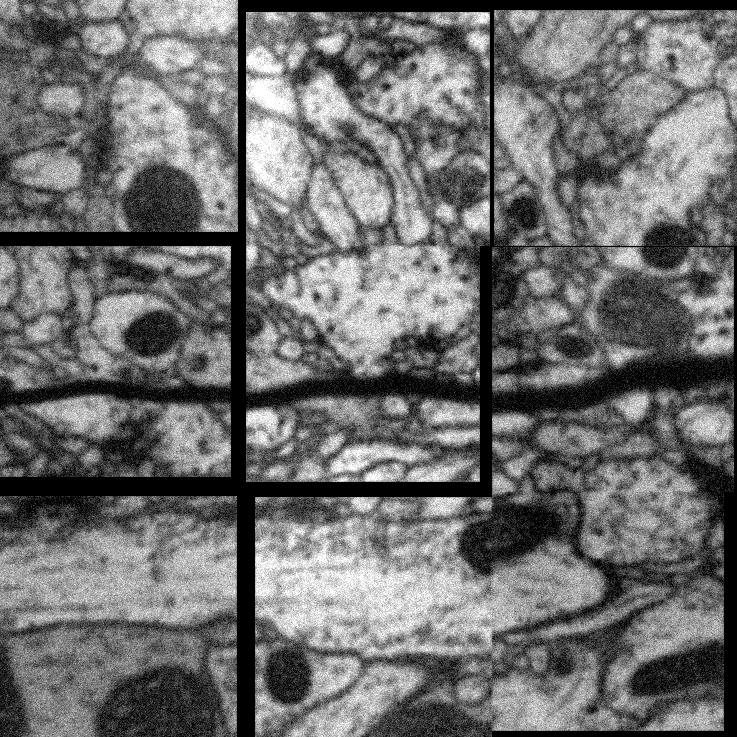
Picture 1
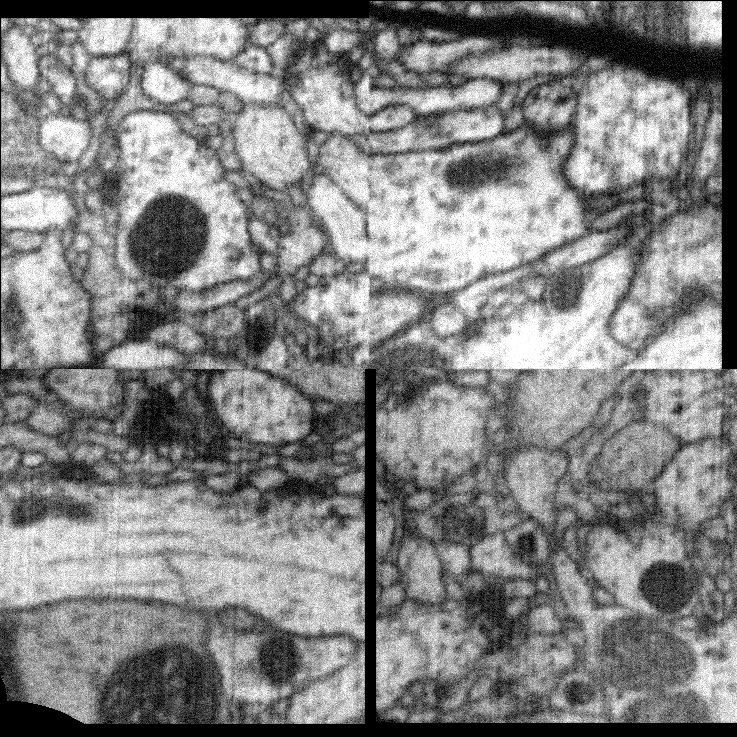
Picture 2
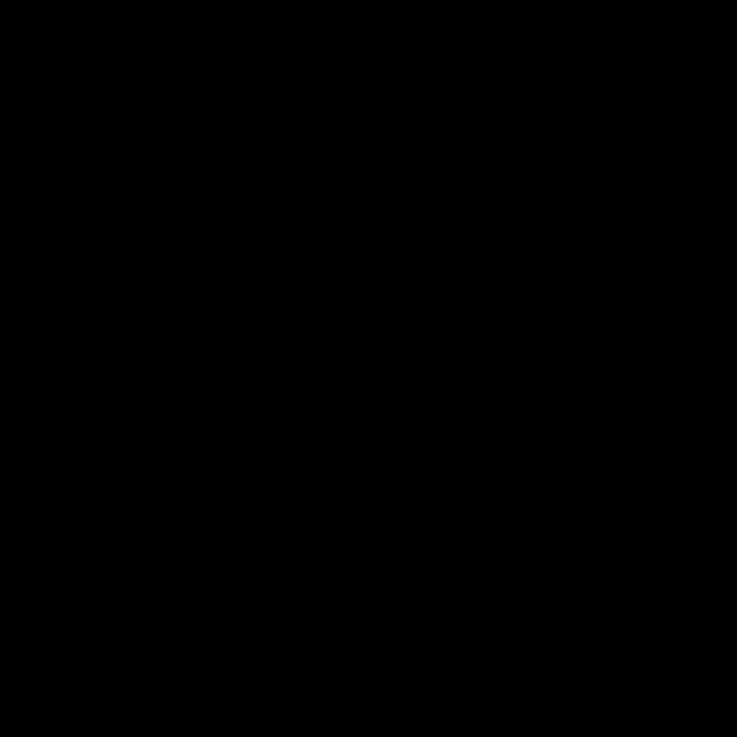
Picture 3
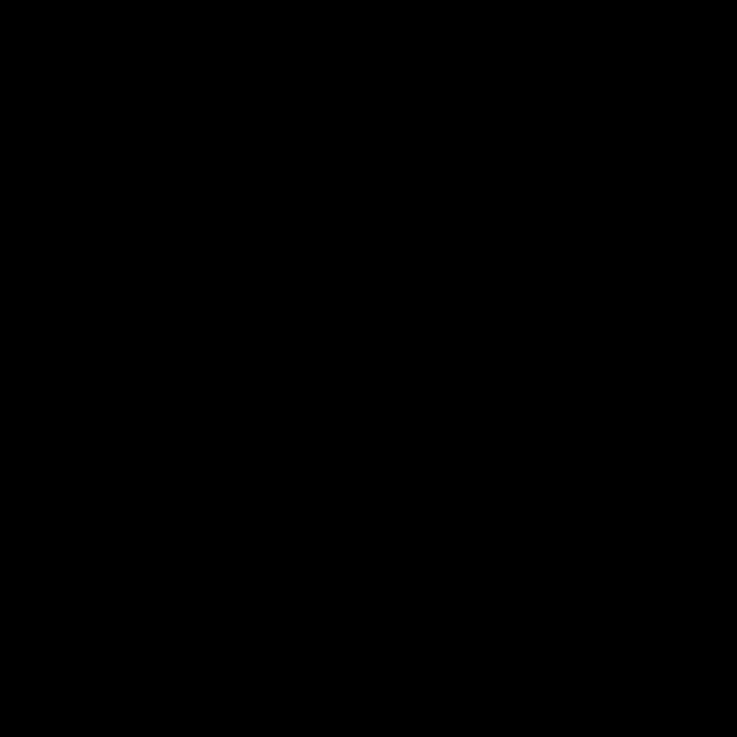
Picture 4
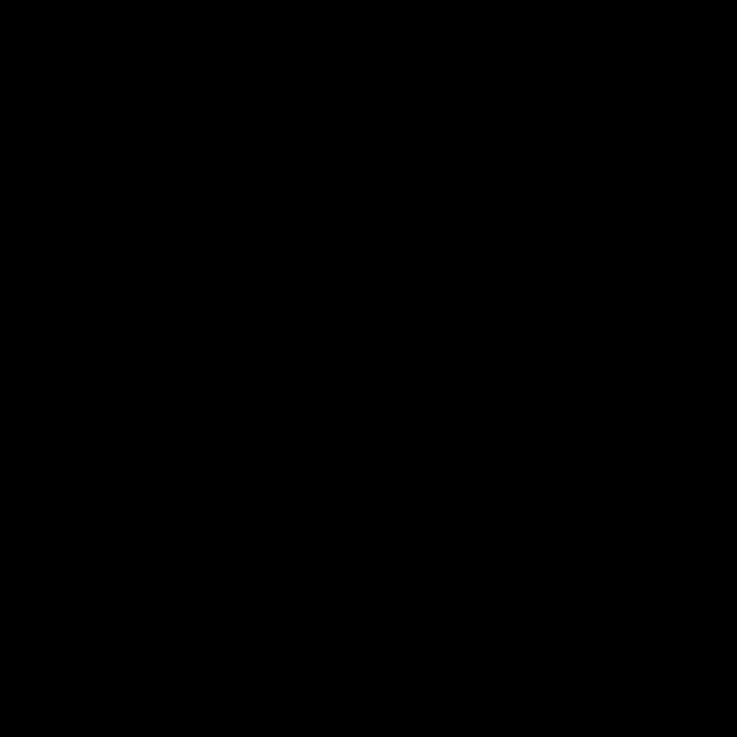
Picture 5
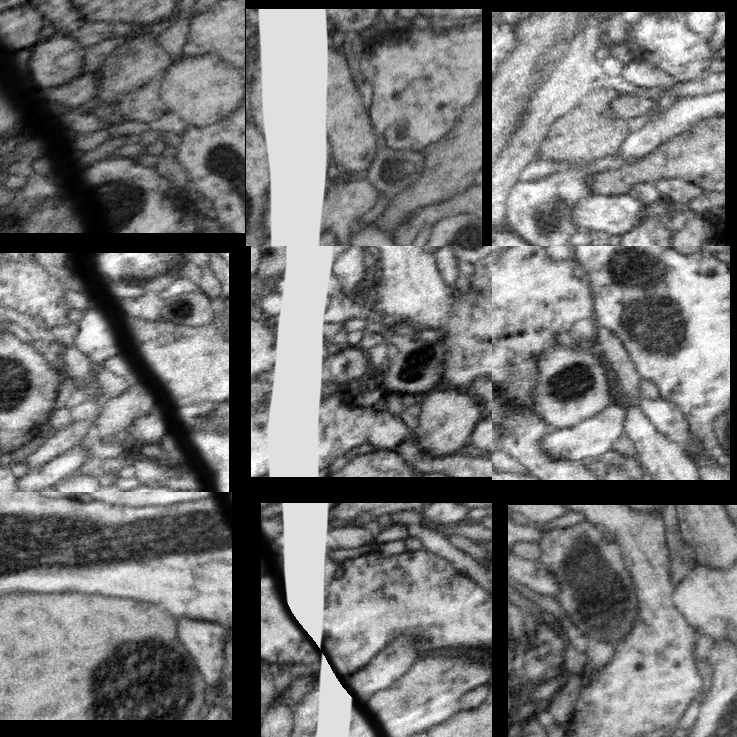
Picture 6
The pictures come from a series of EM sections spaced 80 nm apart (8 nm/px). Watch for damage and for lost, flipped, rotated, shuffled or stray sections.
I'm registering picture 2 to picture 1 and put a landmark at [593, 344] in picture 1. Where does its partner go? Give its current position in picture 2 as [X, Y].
[598, 687]

